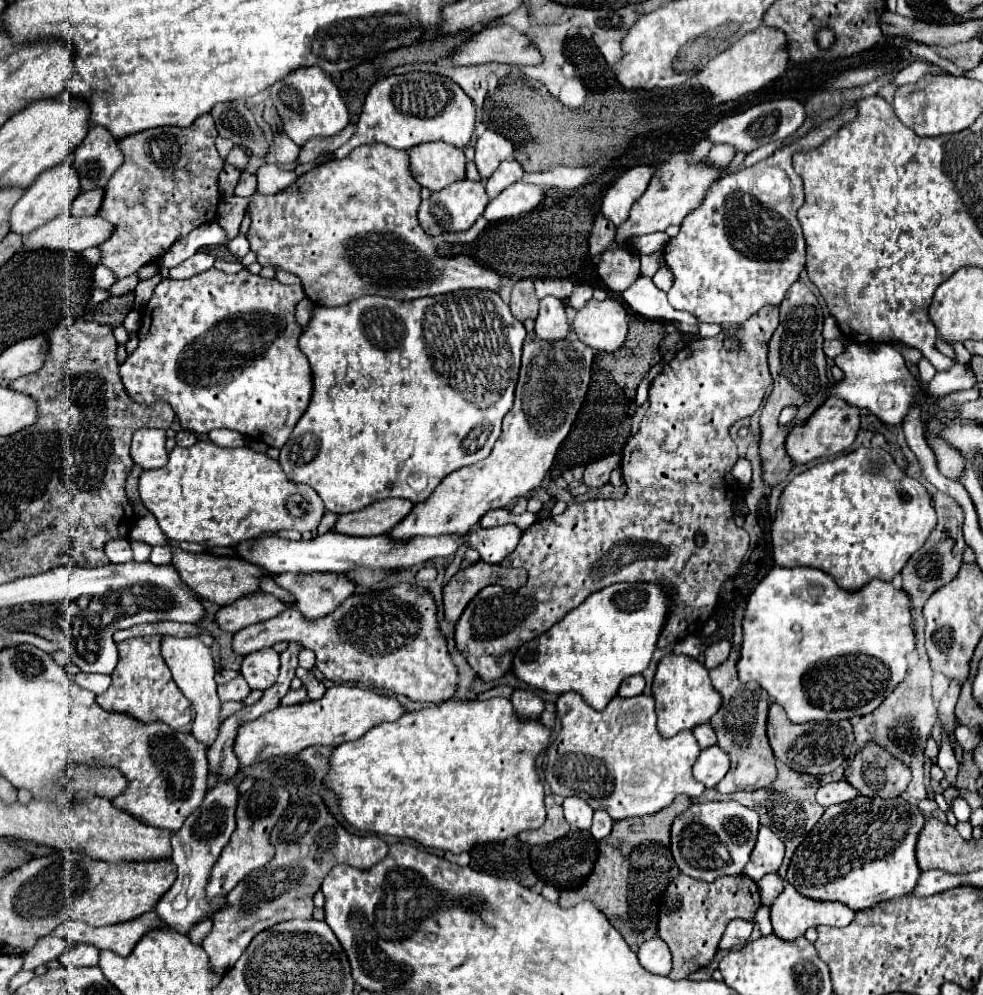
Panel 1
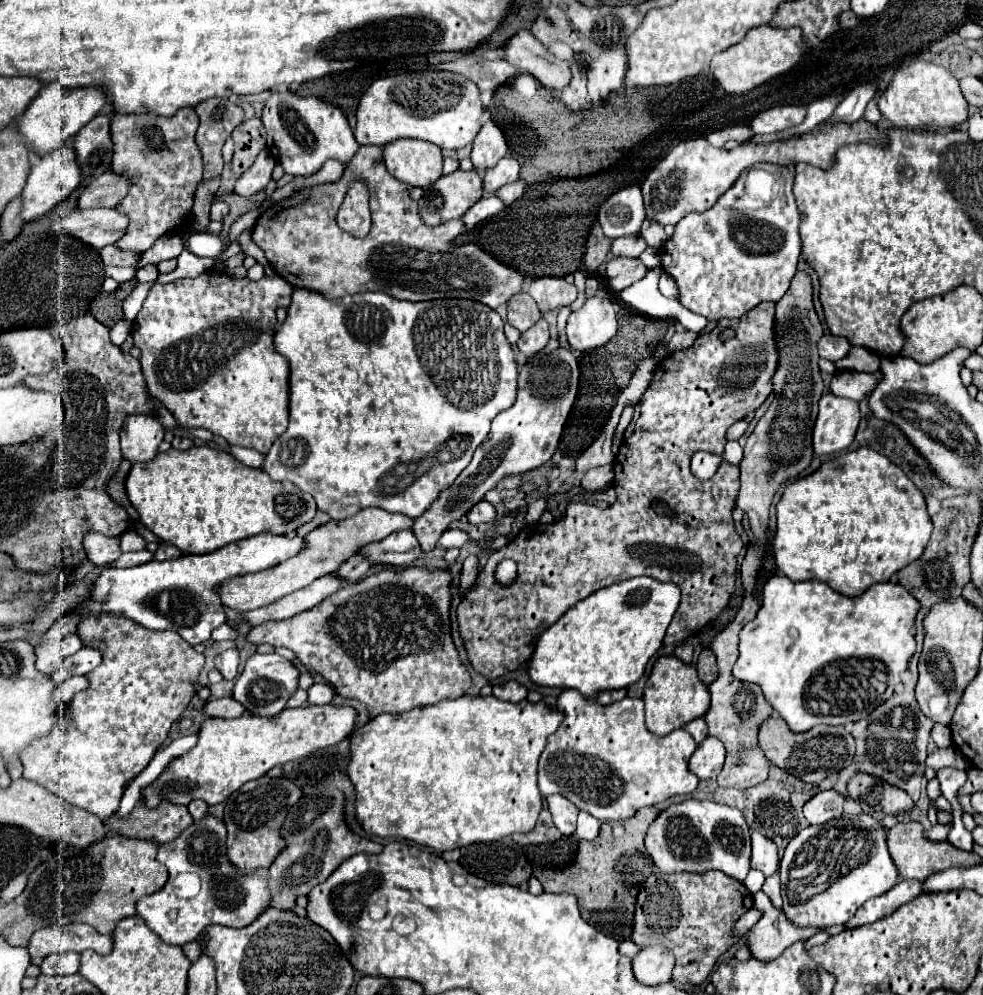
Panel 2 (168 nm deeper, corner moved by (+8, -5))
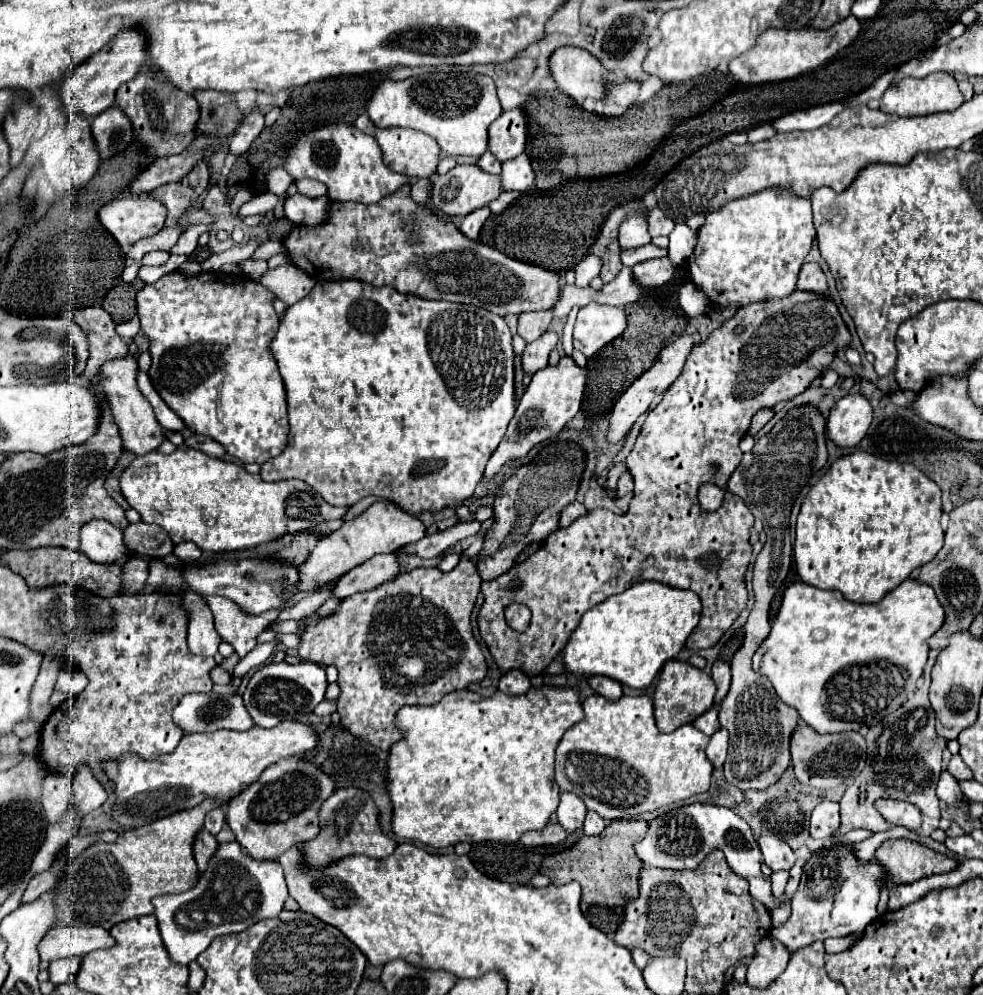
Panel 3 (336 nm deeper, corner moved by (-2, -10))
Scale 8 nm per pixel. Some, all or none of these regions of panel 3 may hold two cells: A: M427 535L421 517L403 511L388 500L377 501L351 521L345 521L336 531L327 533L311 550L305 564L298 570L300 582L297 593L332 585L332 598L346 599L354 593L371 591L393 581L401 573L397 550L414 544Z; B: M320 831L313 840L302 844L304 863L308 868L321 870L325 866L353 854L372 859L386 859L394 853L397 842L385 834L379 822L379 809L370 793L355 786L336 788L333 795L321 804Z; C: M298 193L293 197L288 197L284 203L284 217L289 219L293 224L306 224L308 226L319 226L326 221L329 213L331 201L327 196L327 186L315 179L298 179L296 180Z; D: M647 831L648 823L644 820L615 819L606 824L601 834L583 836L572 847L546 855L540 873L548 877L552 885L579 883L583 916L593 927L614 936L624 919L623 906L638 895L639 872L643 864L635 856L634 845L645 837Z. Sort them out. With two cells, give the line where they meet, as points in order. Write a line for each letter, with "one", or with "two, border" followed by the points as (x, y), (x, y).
A: two, border (395, 552), (381, 552), (371, 556), (345, 572), (332, 585)
B: one
C: two, border (298, 192), (311, 197), (326, 196)
D: one

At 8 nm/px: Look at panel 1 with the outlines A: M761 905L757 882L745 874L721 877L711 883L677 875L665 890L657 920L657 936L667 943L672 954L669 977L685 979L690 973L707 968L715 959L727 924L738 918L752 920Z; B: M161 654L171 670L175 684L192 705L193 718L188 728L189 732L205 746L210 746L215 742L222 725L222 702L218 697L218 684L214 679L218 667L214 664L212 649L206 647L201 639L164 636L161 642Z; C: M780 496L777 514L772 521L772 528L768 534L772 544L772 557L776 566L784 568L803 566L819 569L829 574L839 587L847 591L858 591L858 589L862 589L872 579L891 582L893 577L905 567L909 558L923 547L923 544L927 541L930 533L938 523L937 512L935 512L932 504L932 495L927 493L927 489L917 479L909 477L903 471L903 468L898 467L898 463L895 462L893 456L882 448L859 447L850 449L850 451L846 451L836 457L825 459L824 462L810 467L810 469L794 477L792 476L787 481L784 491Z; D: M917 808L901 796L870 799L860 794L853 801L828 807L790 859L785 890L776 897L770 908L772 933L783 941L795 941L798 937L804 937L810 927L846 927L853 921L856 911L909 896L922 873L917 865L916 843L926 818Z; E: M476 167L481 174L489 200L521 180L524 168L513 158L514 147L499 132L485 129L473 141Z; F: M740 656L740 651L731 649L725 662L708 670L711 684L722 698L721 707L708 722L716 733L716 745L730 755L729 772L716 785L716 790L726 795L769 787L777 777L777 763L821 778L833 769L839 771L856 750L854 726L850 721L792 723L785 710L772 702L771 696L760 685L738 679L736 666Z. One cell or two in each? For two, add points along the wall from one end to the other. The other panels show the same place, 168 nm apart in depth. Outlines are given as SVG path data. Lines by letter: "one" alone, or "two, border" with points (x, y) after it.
A: one
B: one
C: one
D: two, border (786, 882), (808, 898), (842, 902), (854, 912)
E: two, border (512, 158), (503, 160), (483, 181)
F: two, border (772, 702), (767, 711), (765, 731), (768, 745), (777, 762)

